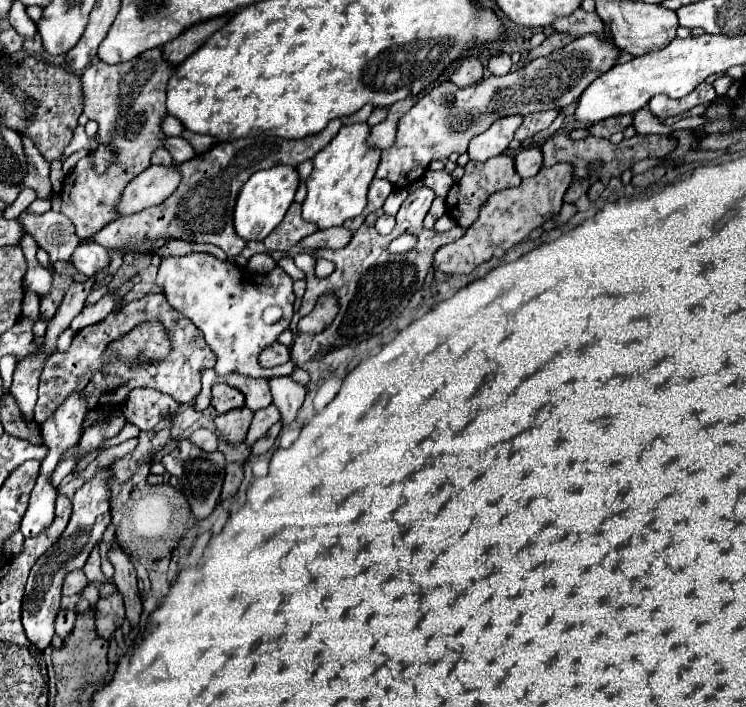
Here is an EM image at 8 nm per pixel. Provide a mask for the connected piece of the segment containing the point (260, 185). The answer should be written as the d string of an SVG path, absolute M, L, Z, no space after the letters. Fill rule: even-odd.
M276 166L270 170L258 170L250 176L250 180L242 186L238 200L236 200L236 210L234 210L234 226L236 232L246 232L238 234L244 240L264 240L284 218L288 212L290 204L294 202L294 194L300 186L300 174L296 168L286 168L286 166Z

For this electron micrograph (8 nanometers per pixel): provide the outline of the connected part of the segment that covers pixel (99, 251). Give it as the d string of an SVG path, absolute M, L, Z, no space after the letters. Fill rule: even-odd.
M80 242L72 254L72 260L74 260L74 268L88 278L94 278L110 264L108 250L100 248L100 244L94 242Z

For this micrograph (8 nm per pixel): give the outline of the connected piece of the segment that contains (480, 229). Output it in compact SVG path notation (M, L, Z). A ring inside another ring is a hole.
M556 164L550 168L542 168L536 176L522 180L520 186L496 192L480 210L478 220L468 228L468 232L452 242L442 246L434 256L434 268L450 274L470 274L476 266L490 260L496 246L502 250L512 248L522 242L534 228L542 226L546 220L556 216L562 208L564 194L570 188L574 178L572 164Z

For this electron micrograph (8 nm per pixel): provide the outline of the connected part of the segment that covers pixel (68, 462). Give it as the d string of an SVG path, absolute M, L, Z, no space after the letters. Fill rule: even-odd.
M66 458L66 460L60 460L60 464L56 466L56 470L52 472L52 478L50 478L50 484L54 486L54 488L58 488L58 484L62 482L62 478L64 476L68 476L72 470L76 468L76 462L72 460L72 458Z

